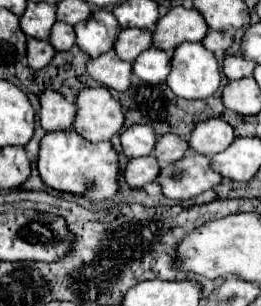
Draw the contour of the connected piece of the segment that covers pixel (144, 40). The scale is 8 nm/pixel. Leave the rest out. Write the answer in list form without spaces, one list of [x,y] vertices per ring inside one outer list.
[[[124,28],[114,44],[114,50],[118,56],[126,62],[132,62],[142,50],[150,48],[152,44],[152,32],[140,30],[140,28]]]

